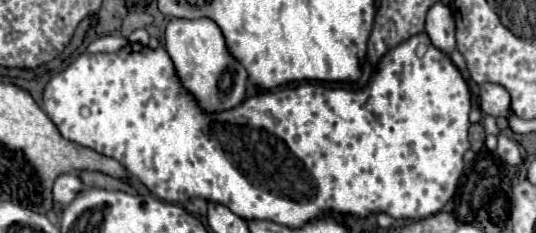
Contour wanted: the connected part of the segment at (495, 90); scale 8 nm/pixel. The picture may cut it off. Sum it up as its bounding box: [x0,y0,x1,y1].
[481,83,513,119]

